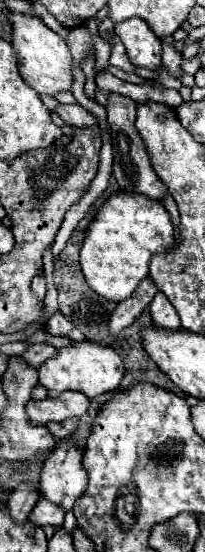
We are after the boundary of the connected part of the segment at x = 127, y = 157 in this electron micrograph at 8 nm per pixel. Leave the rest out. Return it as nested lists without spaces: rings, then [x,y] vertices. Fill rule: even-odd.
[[[109,94],[107,98],[107,120],[109,126],[113,130],[113,176],[117,178],[117,184],[121,190],[127,192],[139,192],[145,194],[149,198],[157,198],[161,200],[167,192],[165,184],[159,180],[159,176],[155,174],[155,170],[149,164],[149,156],[145,152],[143,140],[135,128],[135,114],[137,114],[137,104],[133,100],[129,100],[127,96],[121,94]]]

